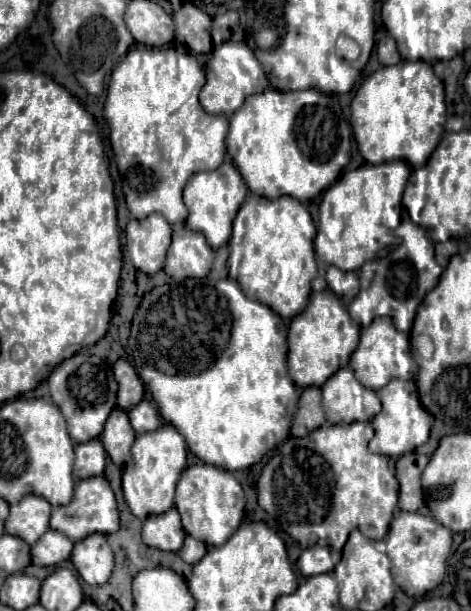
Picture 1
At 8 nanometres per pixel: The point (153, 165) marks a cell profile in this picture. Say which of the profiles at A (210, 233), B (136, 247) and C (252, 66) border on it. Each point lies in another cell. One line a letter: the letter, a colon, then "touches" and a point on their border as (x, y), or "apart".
A: touches (188, 180)
B: touches (150, 214)
C: touches (200, 102)

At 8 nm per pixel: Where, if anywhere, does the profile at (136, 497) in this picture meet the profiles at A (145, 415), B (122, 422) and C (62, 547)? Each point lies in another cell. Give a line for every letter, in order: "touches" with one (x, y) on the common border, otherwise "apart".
A: touches (150, 430)
B: touches (130, 452)
C: apart

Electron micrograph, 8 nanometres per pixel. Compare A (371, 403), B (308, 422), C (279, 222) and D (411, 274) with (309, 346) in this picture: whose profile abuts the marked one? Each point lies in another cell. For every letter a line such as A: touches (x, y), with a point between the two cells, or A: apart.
A: touches (334, 373)
B: touches (310, 385)
C: touches (303, 309)
D: touches (352, 318)

